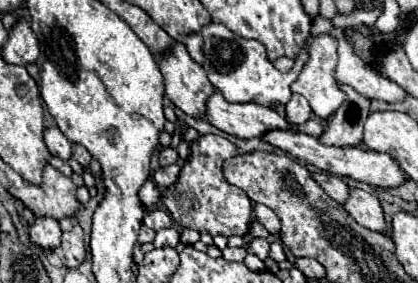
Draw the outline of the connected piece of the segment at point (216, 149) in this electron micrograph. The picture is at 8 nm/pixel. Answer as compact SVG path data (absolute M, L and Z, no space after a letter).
M215 134L201 136L191 144L191 154L185 166L181 168L179 180L169 188L165 188L161 194L163 204L177 226L193 228L199 234L209 234L209 236L221 234L225 238L247 234L251 222L251 200L241 188L231 186L221 174L223 160L235 154L237 148L227 138Z

